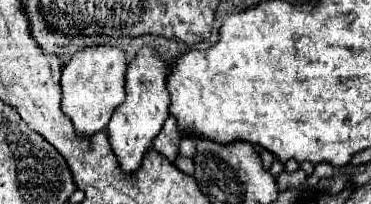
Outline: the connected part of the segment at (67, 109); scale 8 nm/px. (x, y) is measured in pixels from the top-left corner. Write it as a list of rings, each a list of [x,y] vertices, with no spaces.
[[[97,46],[97,48],[81,50],[81,52],[77,52],[77,56],[73,56],[73,62],[69,62],[63,68],[63,76],[61,76],[61,90],[63,90],[61,108],[71,118],[77,136],[89,138],[89,136],[93,136],[93,134],[107,128],[115,108],[125,100],[125,70],[127,70],[125,54],[115,46]]]

